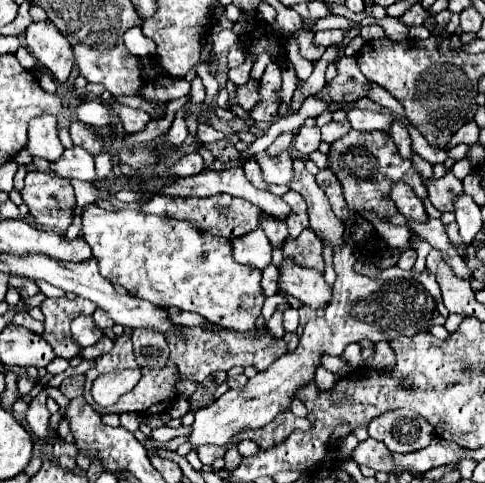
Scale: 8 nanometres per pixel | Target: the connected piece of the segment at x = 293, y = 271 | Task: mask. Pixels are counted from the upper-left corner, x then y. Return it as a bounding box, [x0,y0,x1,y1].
[280,260,332,310]

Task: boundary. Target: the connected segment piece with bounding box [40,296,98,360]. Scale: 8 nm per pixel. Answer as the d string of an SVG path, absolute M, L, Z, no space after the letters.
M46 298L40 304L42 314L46 316L46 330L42 334L42 338L46 338L46 342L52 346L52 350L56 352L58 358L64 360L72 360L82 348L80 344L76 344L76 340L70 334L70 322L76 316L82 314L94 314L98 306L90 304L90 300L82 300L82 298Z

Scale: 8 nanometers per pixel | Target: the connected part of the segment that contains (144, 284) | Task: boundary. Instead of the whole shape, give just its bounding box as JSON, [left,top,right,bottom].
[82,206,262,330]

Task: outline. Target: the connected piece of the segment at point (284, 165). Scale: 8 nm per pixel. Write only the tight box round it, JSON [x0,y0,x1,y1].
[252,152,294,184]

